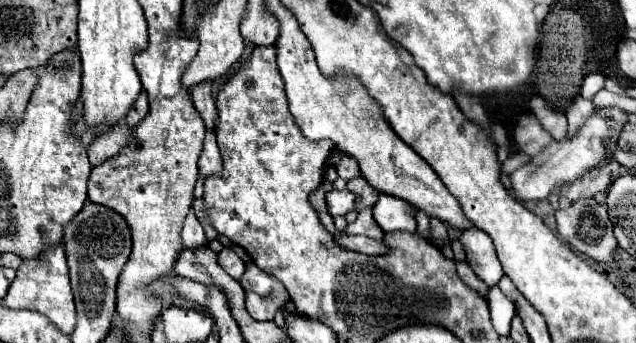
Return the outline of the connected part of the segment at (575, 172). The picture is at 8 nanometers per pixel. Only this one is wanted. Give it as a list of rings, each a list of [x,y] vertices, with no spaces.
[[[594,110],[594,114],[588,118],[588,122],[582,126],[576,138],[566,138],[564,142],[552,142],[552,146],[545,148],[540,154],[532,158],[532,162],[524,164],[522,168],[514,170],[510,174],[514,198],[518,200],[544,200],[554,190],[556,184],[568,184],[574,178],[580,178],[586,170],[604,164],[608,158],[606,148],[602,146],[602,140],[608,136],[618,134],[618,124],[604,118],[600,110]]]

